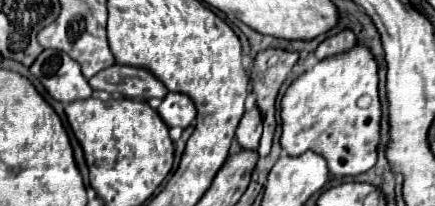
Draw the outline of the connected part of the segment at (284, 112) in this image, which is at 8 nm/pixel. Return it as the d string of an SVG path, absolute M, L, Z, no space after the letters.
M358 45L342 55L318 61L310 73L294 79L280 103L280 147L288 157L306 151L322 155L334 179L356 177L376 165L382 105L378 97L376 61L370 49Z

